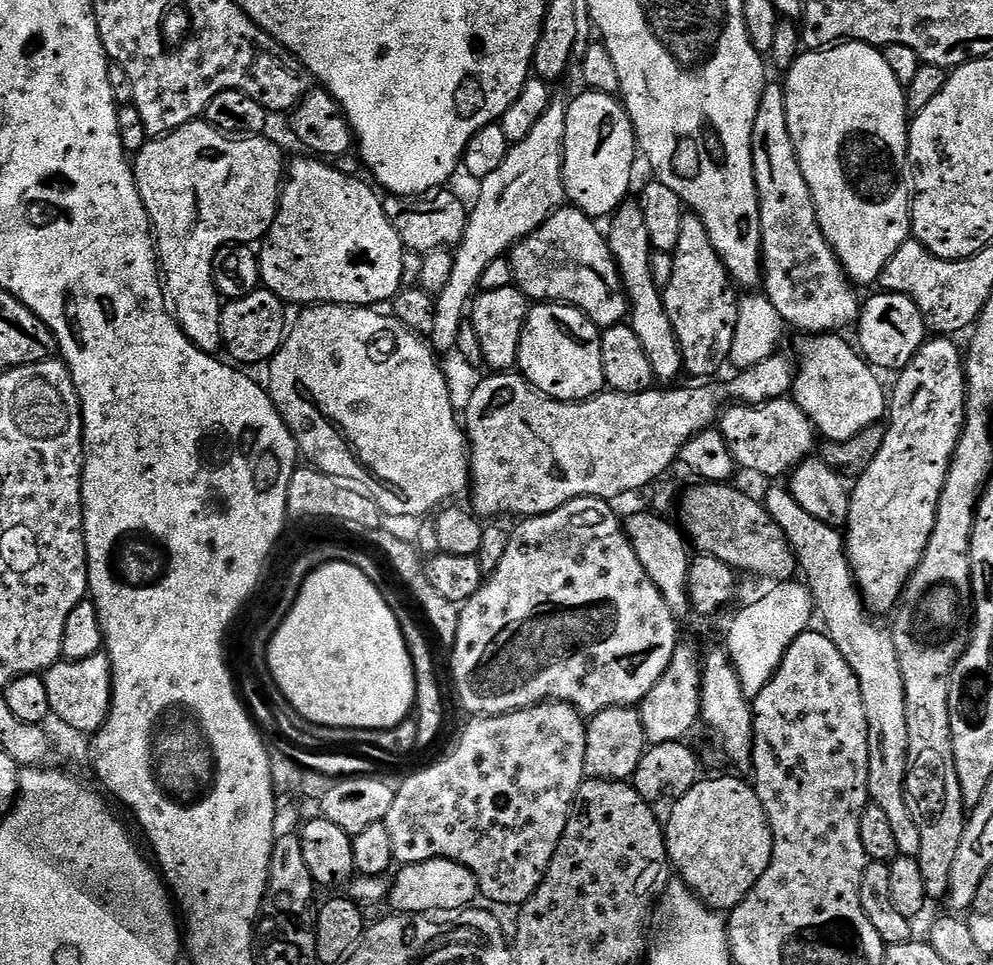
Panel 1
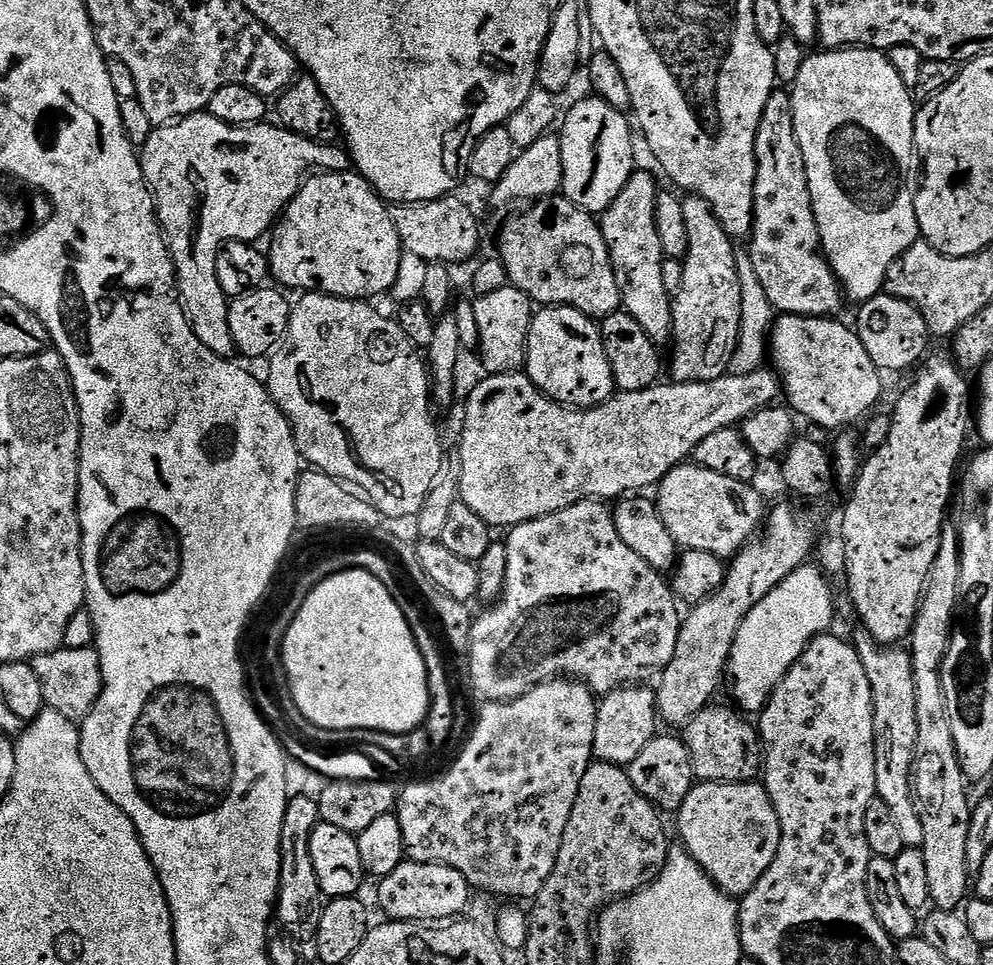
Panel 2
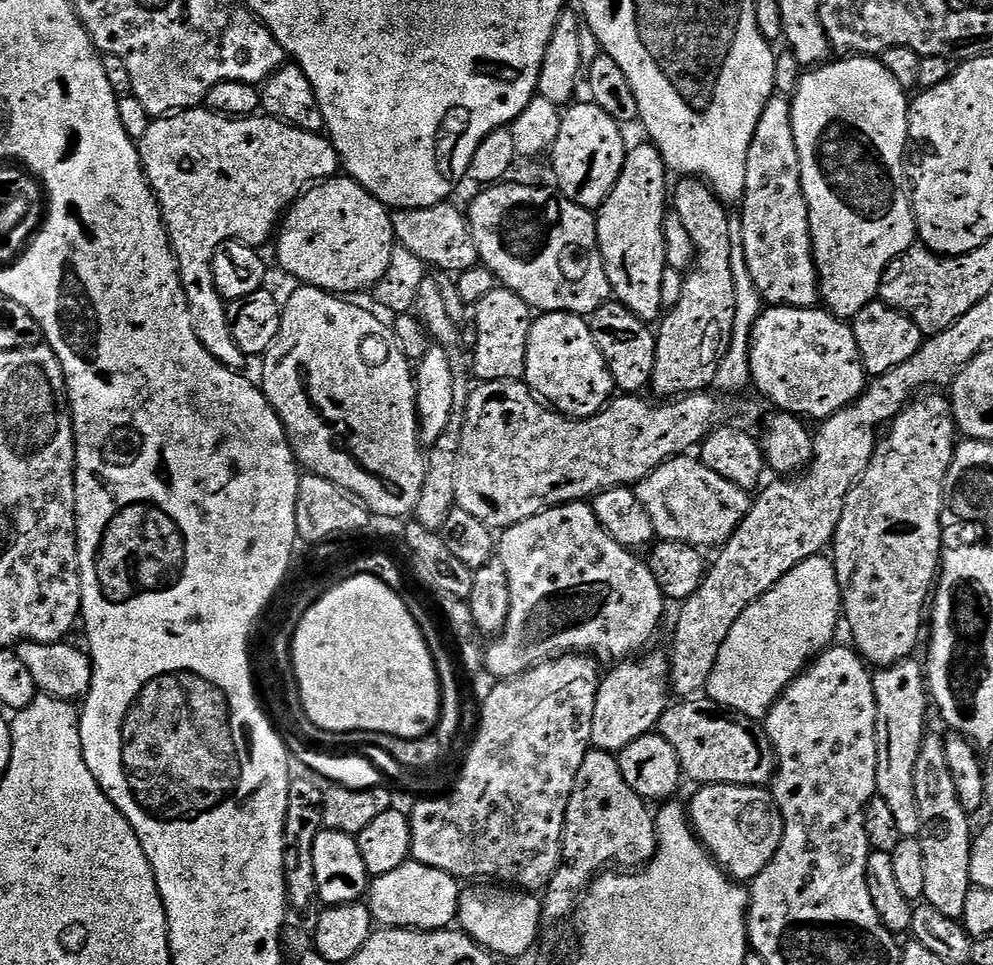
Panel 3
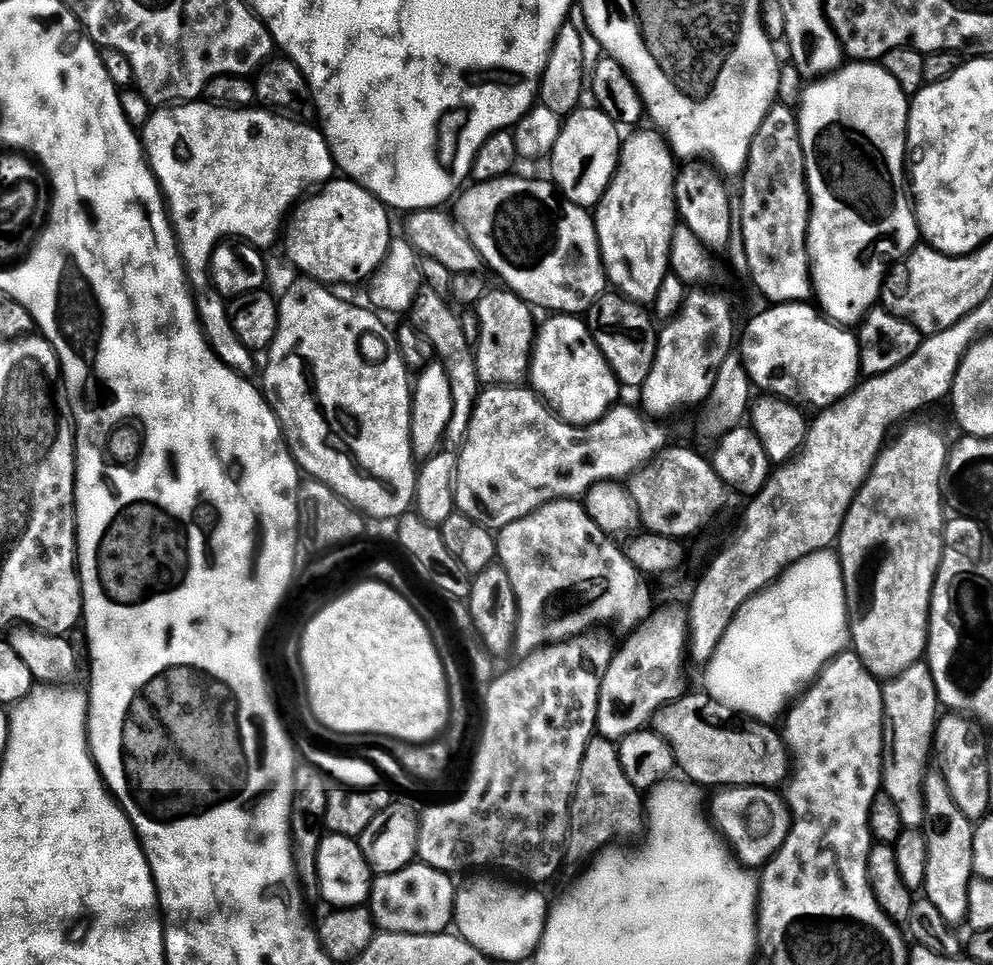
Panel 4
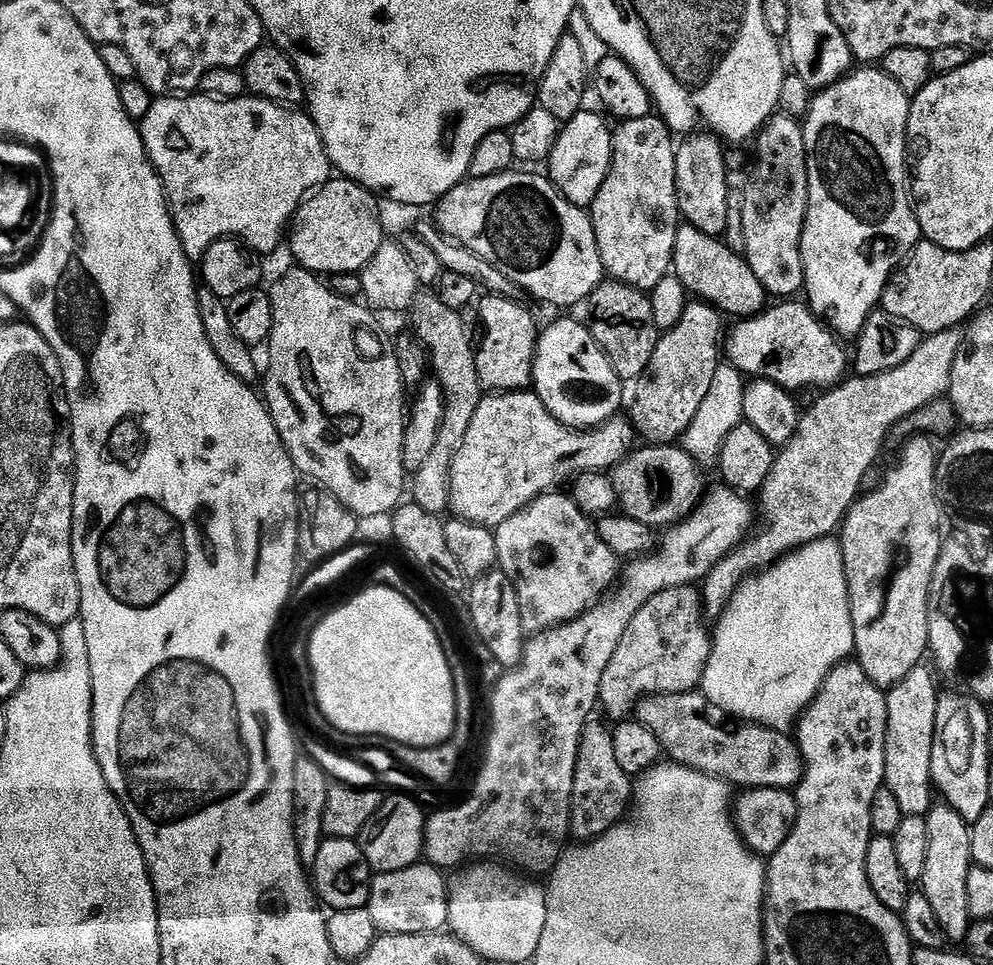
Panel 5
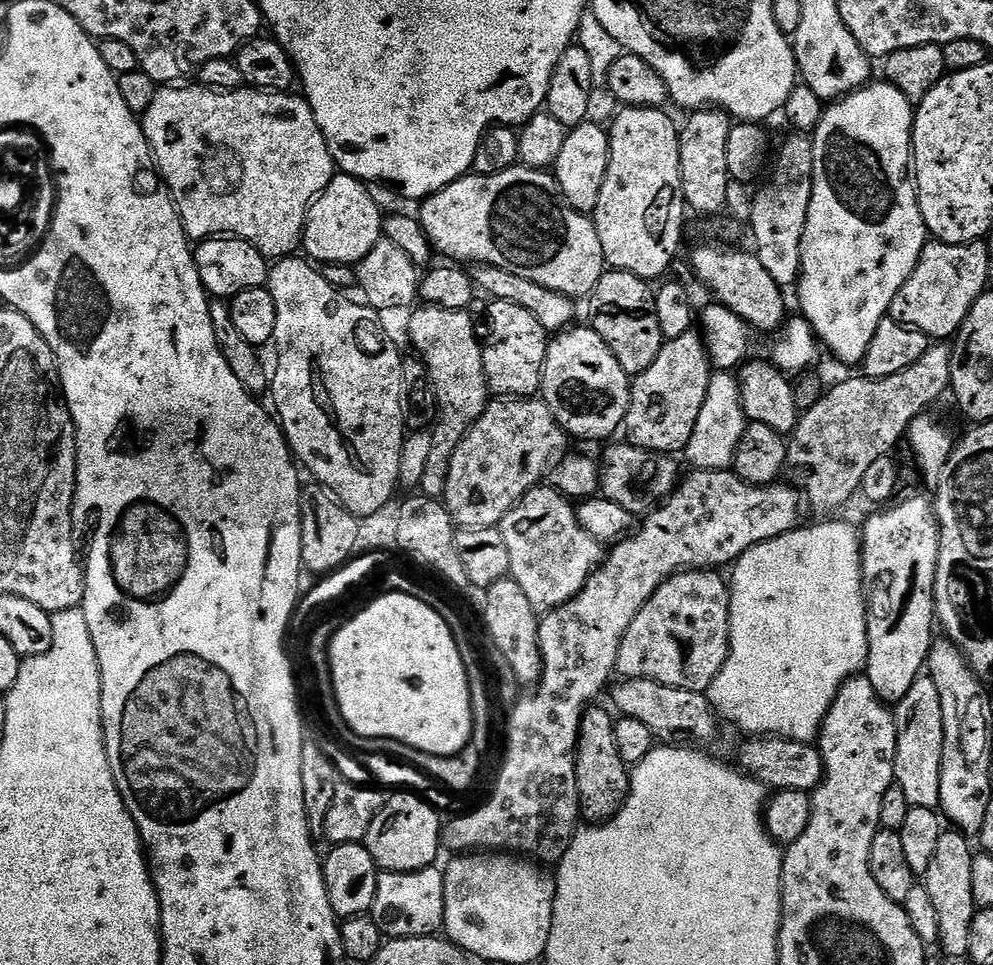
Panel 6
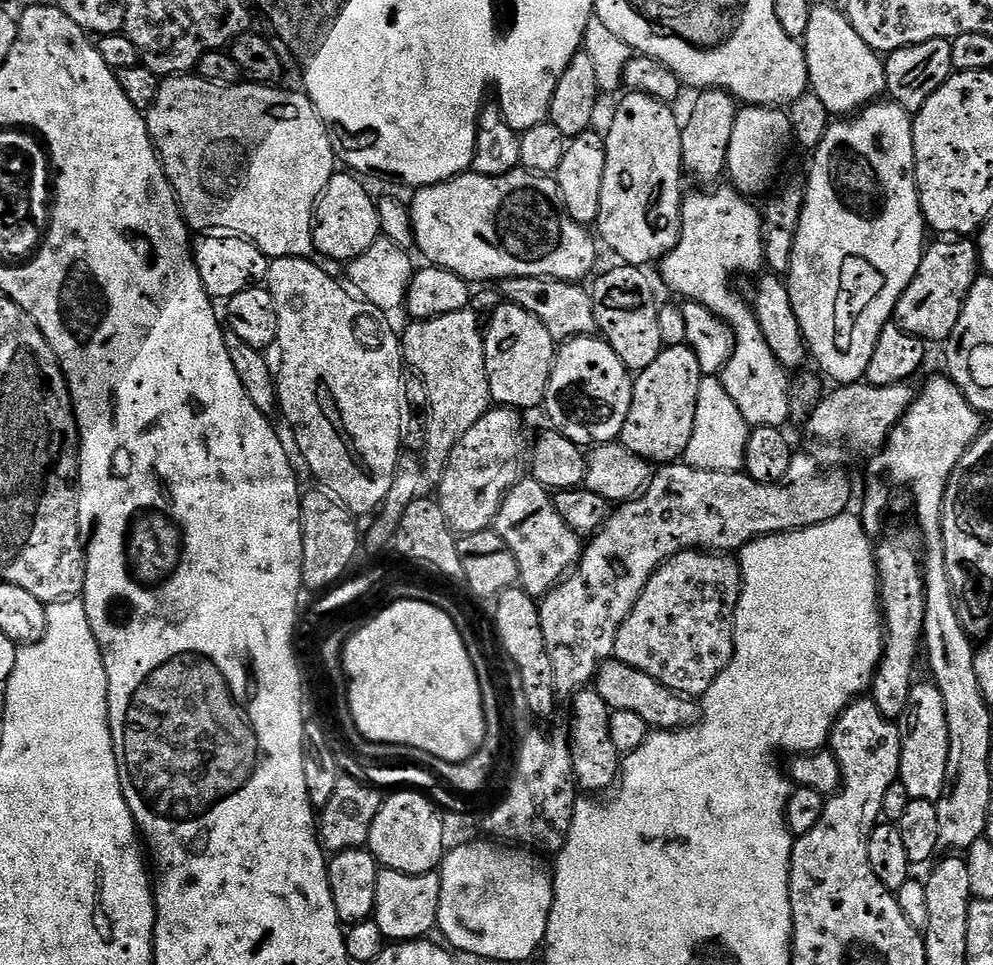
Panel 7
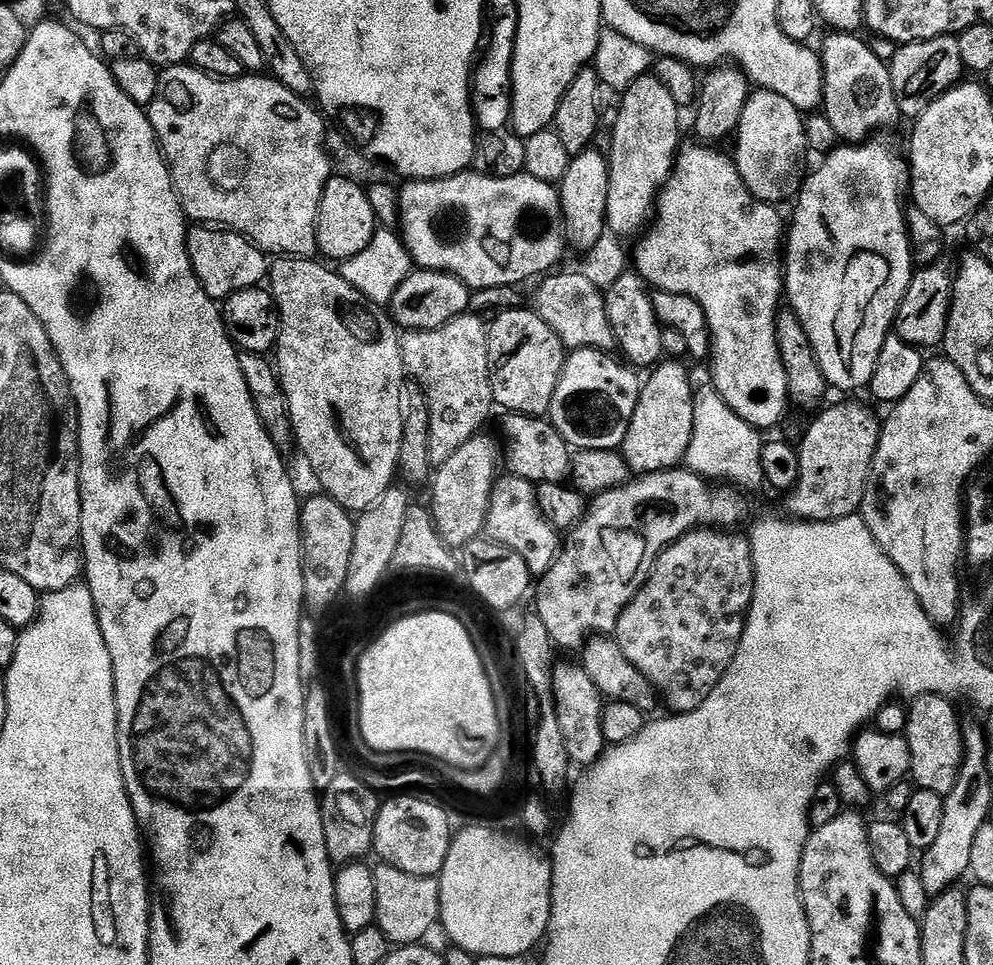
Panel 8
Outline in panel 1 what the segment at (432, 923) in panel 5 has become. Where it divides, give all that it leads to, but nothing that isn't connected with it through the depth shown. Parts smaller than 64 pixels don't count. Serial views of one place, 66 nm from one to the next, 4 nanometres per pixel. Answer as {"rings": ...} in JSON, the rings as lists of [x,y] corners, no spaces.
{"rings":[[[427,860],[417,864],[403,865],[391,879],[387,903],[396,914],[455,914],[478,900],[480,887],[474,874],[453,860]]]}

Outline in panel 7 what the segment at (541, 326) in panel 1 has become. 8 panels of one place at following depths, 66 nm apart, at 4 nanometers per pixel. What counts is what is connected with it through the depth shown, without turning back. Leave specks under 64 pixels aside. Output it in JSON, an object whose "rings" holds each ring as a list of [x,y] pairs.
{"rings":[[[576,336],[559,345],[542,408],[552,419],[551,427],[574,443],[610,444],[619,441],[626,414],[630,414],[633,383],[628,367],[603,338]]]}

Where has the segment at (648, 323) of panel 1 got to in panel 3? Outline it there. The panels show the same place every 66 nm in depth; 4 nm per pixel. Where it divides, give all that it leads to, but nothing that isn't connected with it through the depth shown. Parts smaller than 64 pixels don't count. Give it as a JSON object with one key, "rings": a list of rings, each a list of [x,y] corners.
{"rings":[[[652,142],[645,143],[637,148],[627,149],[622,174],[604,205],[595,213],[596,241],[600,244],[600,256],[604,260],[604,269],[615,299],[643,320],[656,322],[661,319],[660,307],[664,304],[664,272],[669,271],[664,226],[670,212],[670,169],[664,163],[664,156],[659,148]]]}

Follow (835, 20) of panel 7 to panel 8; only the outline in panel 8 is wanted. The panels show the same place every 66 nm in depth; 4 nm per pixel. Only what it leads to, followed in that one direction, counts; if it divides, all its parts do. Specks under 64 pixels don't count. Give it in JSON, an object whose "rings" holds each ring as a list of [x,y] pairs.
{"rings":[[[833,31],[832,36],[824,40],[824,48],[820,52],[820,62],[824,66],[824,99],[822,112],[828,116],[830,125],[834,126],[837,137],[844,142],[863,142],[879,128],[888,128],[895,120],[901,119],[900,107],[894,94],[892,73],[889,65],[884,64],[859,40],[859,35]]]}

